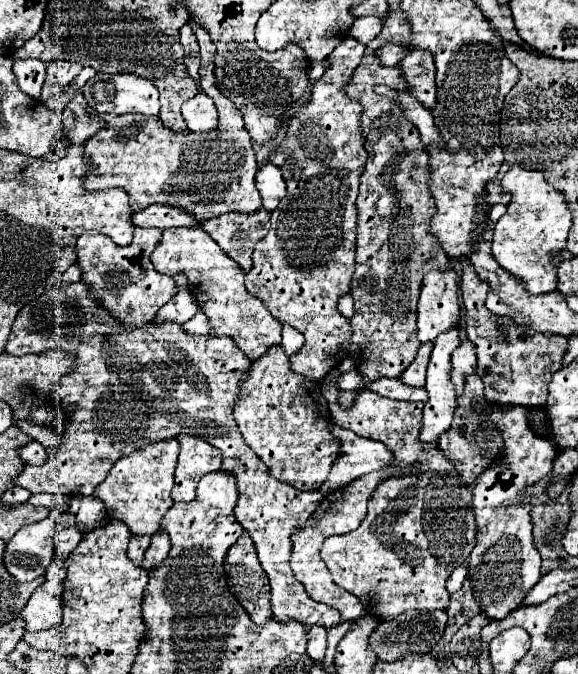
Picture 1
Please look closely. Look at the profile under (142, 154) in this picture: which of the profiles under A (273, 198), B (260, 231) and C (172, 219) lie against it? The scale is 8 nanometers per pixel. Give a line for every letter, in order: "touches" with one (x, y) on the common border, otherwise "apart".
A: touches (257, 188)
B: touches (231, 212)
C: touches (171, 205)

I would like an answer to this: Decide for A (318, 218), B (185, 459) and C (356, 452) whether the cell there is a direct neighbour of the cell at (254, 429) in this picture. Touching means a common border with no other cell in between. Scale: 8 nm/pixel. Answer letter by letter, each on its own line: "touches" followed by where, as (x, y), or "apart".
A: touches (300, 373)
B: apart
C: touches (338, 453)

